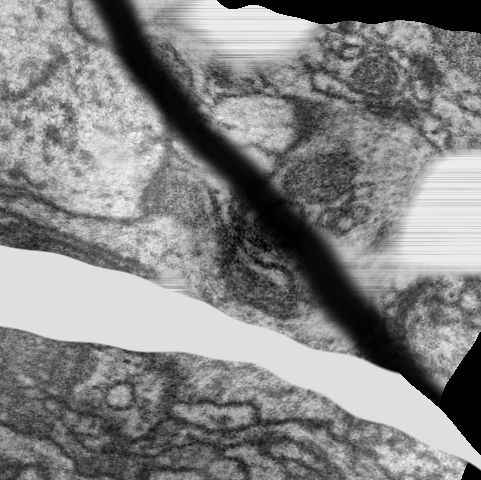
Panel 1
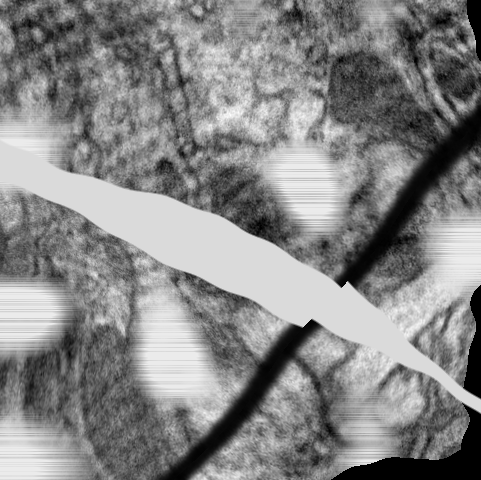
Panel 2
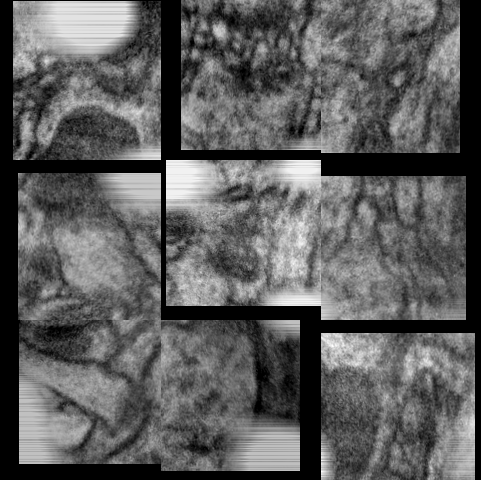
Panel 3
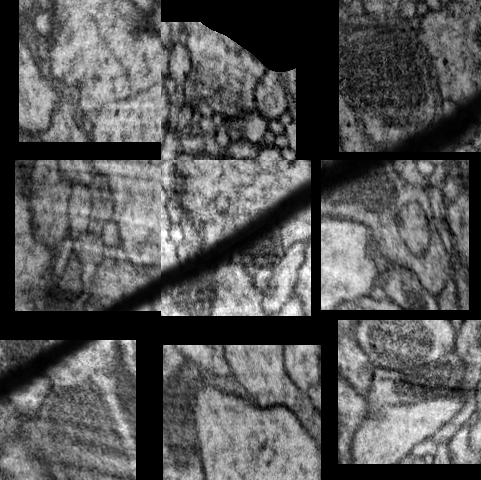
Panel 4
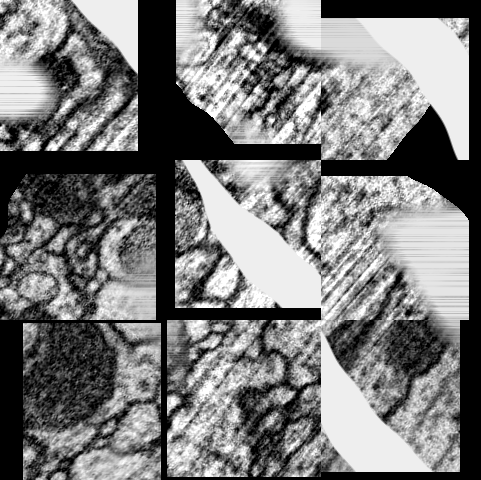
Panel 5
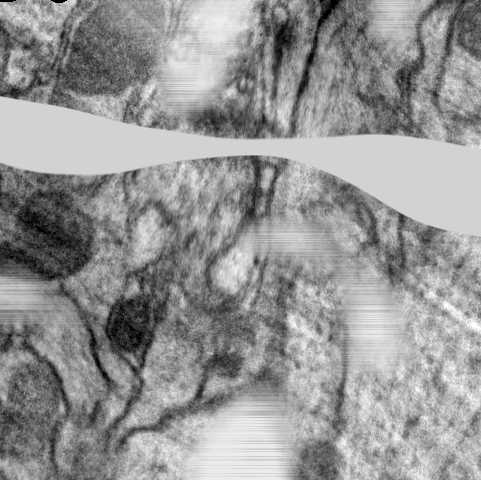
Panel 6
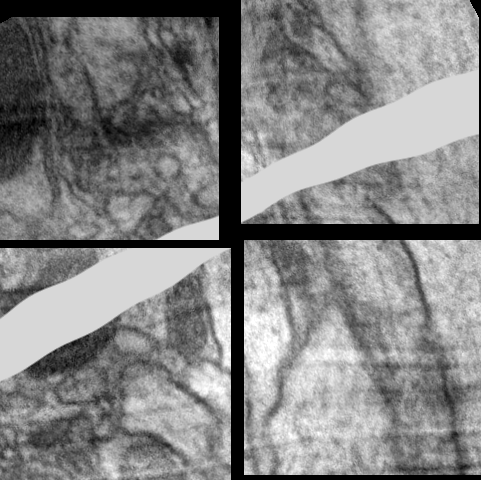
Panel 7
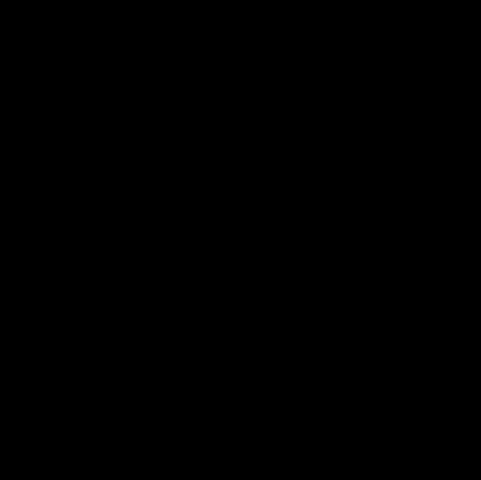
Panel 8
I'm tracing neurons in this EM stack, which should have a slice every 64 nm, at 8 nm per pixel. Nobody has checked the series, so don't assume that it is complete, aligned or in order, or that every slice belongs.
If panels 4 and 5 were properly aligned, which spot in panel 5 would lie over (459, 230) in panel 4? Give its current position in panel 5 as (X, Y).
(5, 258)

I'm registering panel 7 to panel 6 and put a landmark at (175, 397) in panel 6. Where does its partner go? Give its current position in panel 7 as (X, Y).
(276, 351)

